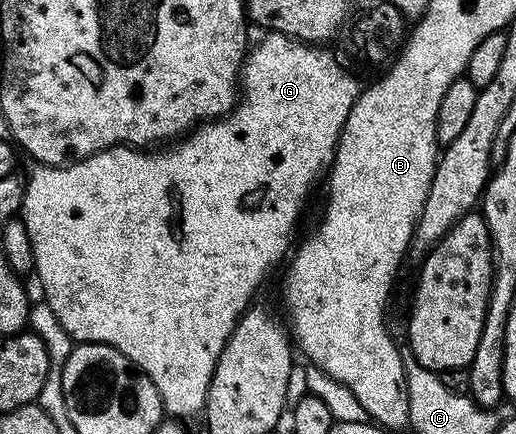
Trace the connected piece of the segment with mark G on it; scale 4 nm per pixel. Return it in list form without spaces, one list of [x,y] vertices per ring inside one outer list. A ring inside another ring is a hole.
[[[268,32],[267,38],[259,46],[252,48],[245,58],[241,70],[241,109],[239,125],[247,132],[249,140],[255,144],[255,153],[231,129],[231,117],[220,116],[212,125],[200,124],[192,128],[182,138],[176,149],[168,153],[143,153],[142,148],[129,145],[113,145],[110,149],[101,149],[97,153],[88,153],[82,159],[72,160],[61,165],[39,165],[31,173],[31,179],[25,183],[21,220],[28,229],[32,241],[34,276],[39,276],[39,285],[43,288],[42,300],[56,315],[56,322],[76,342],[96,341],[102,345],[112,345],[118,353],[124,353],[131,364],[141,373],[145,373],[157,387],[163,400],[163,408],[172,418],[191,417],[207,404],[207,392],[213,371],[219,362],[225,343],[231,338],[235,324],[247,312],[252,304],[251,296],[255,288],[263,281],[267,273],[267,237],[265,233],[291,233],[299,221],[299,212],[303,209],[303,200],[307,192],[315,185],[319,176],[328,172],[335,160],[335,151],[343,125],[351,114],[355,100],[361,92],[361,82],[352,80],[351,74],[339,65],[334,52],[326,53],[323,47],[316,47],[306,41],[298,41],[283,33]],[[261,205],[261,221],[255,222]]]

